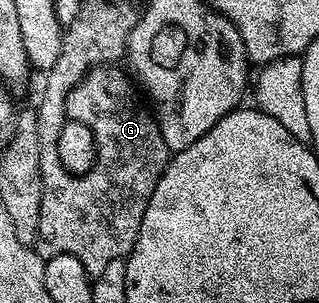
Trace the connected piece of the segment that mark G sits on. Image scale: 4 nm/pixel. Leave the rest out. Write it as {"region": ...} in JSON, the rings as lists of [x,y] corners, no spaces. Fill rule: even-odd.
{"region":[[[123,68],[119,73],[112,70],[94,75],[94,91],[96,121],[90,121],[89,129],[95,137],[95,165],[86,174],[80,175],[80,187],[48,187],[48,191],[42,191],[42,213],[38,217],[39,254],[51,257],[70,253],[82,261],[90,277],[102,273],[110,261],[124,259],[132,252],[142,229],[142,217],[146,217],[146,205],[150,205],[150,197],[154,193],[154,185],[158,185],[158,177],[162,177],[172,156],[162,138],[155,114],[133,78]]]}

